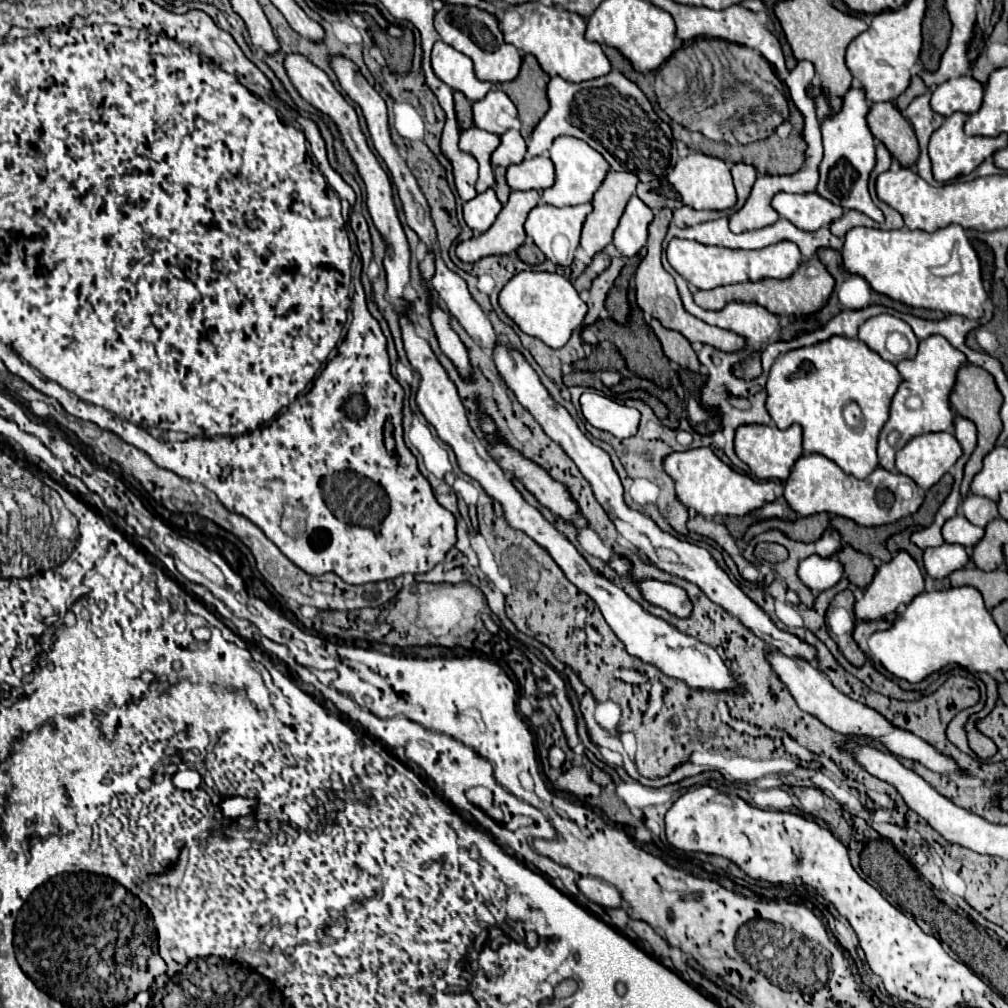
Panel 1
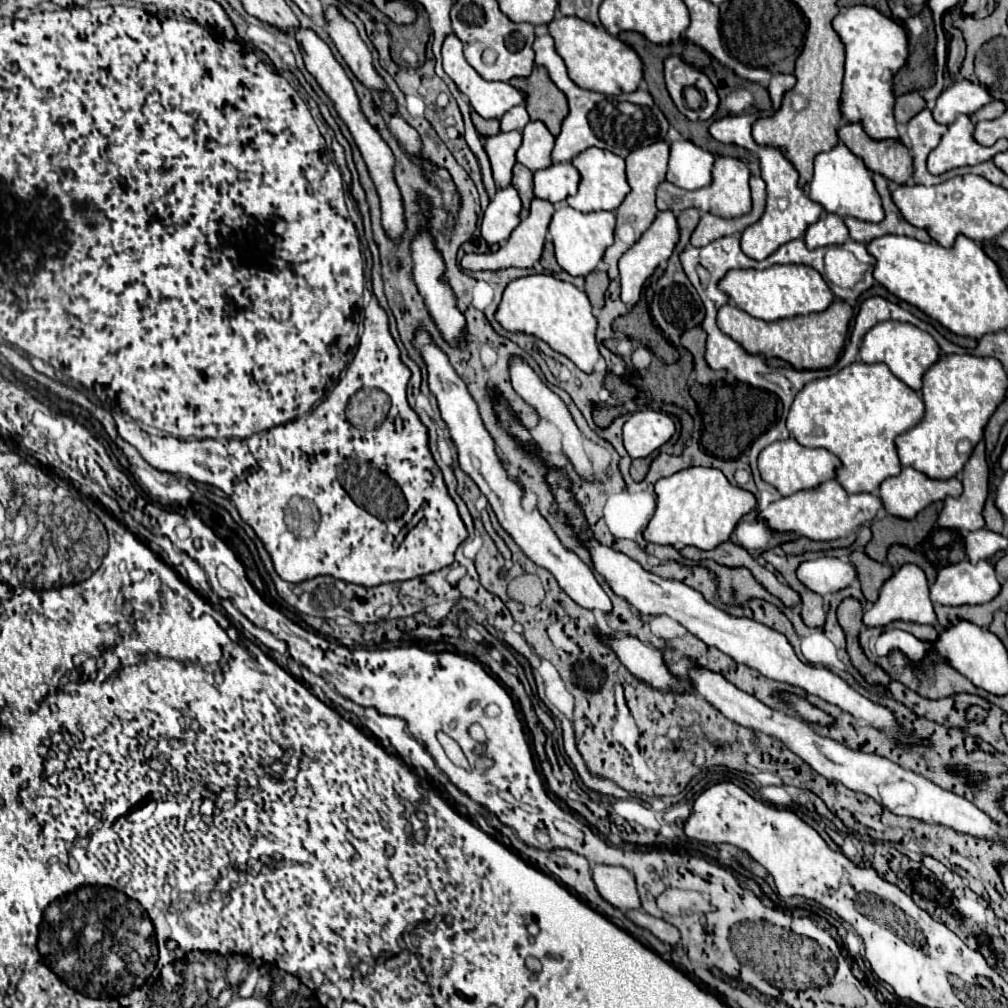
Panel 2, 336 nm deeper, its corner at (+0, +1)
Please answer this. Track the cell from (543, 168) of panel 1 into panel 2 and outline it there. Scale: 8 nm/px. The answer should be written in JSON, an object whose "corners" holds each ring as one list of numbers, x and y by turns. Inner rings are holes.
{"corners":[[553,163,547,169,535,171,533,181,535,181,535,195,539,199,557,203,563,201,567,195,577,193,579,171,571,163]]}

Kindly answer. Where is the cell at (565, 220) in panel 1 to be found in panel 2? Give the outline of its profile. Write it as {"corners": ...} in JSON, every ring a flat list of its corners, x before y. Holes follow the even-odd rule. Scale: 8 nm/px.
{"corners":[[559,205,549,223,549,233,555,245,557,263,573,277,591,273,601,261,605,249,613,243,615,215,613,211,595,211,595,213,579,213,569,205]]}

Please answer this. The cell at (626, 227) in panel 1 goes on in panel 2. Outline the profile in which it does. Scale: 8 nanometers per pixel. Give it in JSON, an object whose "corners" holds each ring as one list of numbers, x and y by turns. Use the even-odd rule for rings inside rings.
{"corners":[[659,211,651,227,641,235,641,239,631,249,627,249,627,253,623,253,623,257,619,259,619,283,621,283,621,301,629,309,639,301,641,287,647,281,647,277,655,271,655,267,671,257,677,239,679,239,679,229,677,229,675,215,671,211]]}

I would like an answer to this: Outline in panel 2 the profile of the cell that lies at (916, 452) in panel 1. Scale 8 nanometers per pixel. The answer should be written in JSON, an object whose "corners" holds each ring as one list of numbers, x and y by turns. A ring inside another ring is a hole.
{"corners":[[903,467,899,475,889,477,881,483,881,499,885,509,903,519,915,517,929,503,945,497,957,497,963,491,959,479,931,479,925,473]]}

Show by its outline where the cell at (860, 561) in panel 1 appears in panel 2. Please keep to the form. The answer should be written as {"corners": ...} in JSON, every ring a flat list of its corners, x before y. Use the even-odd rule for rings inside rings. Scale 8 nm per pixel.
{"corners":[[853,551,849,555,849,561,857,569,857,579,861,583,861,591,863,591,865,599,873,603,879,597,879,589,881,589,883,581,887,581,887,577,893,575,893,569,889,565,873,561,863,551]]}

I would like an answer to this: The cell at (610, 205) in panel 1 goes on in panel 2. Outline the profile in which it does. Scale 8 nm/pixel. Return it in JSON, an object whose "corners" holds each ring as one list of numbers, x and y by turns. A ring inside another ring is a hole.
{"corners":[[659,141,655,145,647,145,643,149,635,149,633,153,627,155,625,159,625,173,627,173,627,183,631,187,631,191,627,193,627,197,623,199,623,203,617,207,615,215,617,215,617,229,615,229,615,243,611,247,605,249,603,261,607,265,607,273,609,279,617,277,617,261,619,257,641,237,641,233,653,223,655,215,657,215,657,207,655,207,655,189,657,185,665,179,665,171,667,171,667,157,669,157,669,145,667,141]]}

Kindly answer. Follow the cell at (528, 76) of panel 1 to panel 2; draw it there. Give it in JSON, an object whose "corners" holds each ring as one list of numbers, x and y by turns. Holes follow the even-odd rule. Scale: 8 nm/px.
{"corners":[[535,65,529,77,515,77,509,81,515,89,525,93,525,109,531,121,543,121,545,127,557,135,561,121,569,113,565,95,549,79,545,67]]}

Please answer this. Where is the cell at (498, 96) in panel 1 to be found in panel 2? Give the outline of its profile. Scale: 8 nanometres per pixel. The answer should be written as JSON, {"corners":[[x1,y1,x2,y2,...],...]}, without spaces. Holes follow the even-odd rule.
{"corners":[[515,105,499,121,501,121,501,131,513,131,513,129,521,131,529,123,529,117,523,105]]}

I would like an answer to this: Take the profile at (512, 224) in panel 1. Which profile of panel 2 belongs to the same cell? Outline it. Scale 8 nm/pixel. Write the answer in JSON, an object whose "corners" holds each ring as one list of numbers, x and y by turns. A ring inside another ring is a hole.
{"corners":[[533,199,531,201,531,213,527,219,523,219,511,233,511,237,507,239,507,243,503,247,499,247,493,253,467,253,461,259,461,267,467,271,497,271,497,269,505,269,505,267,533,267,535,261,539,261,541,251,543,251,543,243,545,243,545,233,549,227,553,215,553,205,545,199]]}

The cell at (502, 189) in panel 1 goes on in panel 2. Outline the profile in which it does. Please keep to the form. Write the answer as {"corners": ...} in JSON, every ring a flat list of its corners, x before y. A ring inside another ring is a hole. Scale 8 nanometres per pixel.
{"corners":[[517,163,513,167,513,183,511,185,517,189,517,193,521,197,521,203,523,203,521,219,525,219,529,215,529,203,533,199,533,173,525,165]]}

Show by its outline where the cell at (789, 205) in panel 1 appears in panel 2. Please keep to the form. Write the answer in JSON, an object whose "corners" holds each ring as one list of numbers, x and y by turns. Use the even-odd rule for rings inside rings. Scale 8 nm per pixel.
{"corners":[[825,213,819,221,811,223,805,229,803,241,809,249,827,247,827,245,843,245,843,241,849,237,847,227,843,223,843,217,835,213]]}

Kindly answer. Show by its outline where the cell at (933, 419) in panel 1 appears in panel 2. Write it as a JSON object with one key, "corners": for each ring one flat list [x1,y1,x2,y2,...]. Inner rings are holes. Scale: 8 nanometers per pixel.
{"corners":[[941,353,939,359,923,375,923,387,921,387,921,395,923,395,923,403,925,403,923,419,913,429,901,433,895,439,901,465,913,467,933,479,955,477,963,469,965,461,969,459,974,449,972,445,977,445,981,441,983,429,985,429,991,413,995,411,999,401,1003,401,1003,397,1005,397,1005,389,1007,389,1007,375,1003,371,1003,365,995,357,943,355]]}

